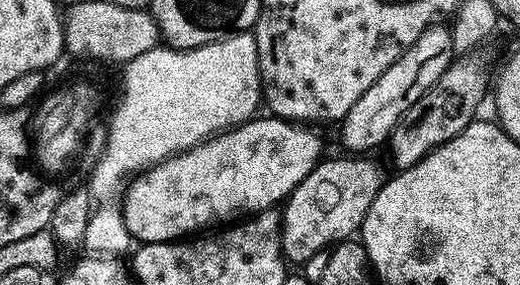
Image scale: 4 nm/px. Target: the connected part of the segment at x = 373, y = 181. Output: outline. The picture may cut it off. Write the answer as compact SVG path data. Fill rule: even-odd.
M325 158L321 163L295 186L295 190L284 201L280 209L281 214L281 252L290 265L305 265L317 251L332 249L343 240L350 239L360 229L361 223L365 221L367 210L371 210L371 202L375 202L375 194L387 179L387 172L384 172L373 158Z

